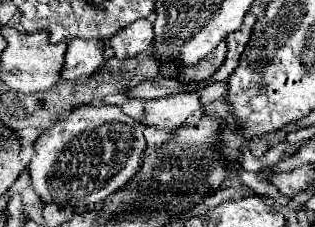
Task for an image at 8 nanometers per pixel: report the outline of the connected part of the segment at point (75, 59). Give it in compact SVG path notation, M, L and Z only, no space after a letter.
M73 38L67 42L65 66L61 68L61 80L75 80L81 76L91 76L93 70L105 64L101 42Z

